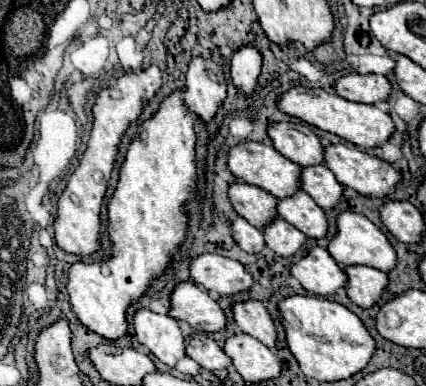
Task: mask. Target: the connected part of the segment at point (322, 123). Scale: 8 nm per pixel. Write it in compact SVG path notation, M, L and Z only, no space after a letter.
M294 86L288 92L280 94L276 100L278 110L282 110L284 114L290 114L294 118L300 118L320 130L332 132L340 138L344 138L346 142L352 142L360 148L374 148L380 146L384 140L390 138L390 134L394 132L394 122L388 116L388 112L380 110L374 104L358 104L358 102L350 102L344 100L342 96L338 96L332 90L324 90L324 88L306 88L306 86Z

